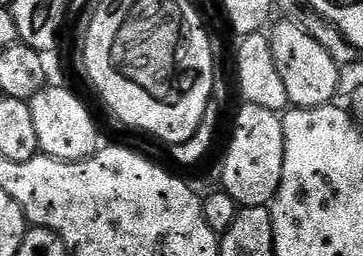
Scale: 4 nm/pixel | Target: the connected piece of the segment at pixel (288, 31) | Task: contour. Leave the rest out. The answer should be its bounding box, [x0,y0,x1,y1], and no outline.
[269,19,340,108]

